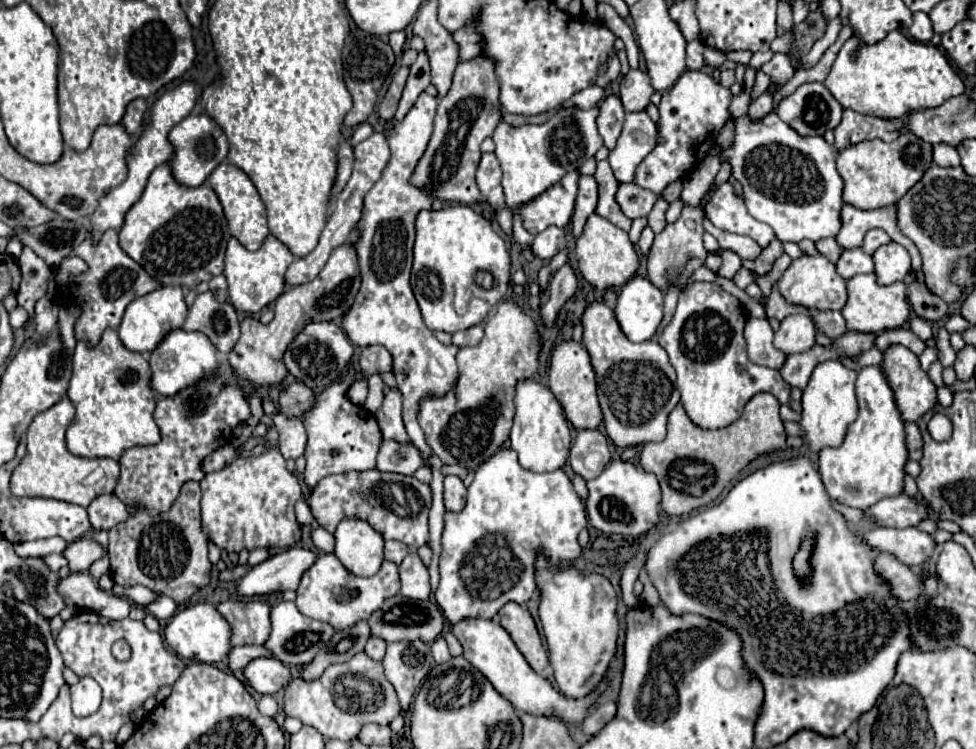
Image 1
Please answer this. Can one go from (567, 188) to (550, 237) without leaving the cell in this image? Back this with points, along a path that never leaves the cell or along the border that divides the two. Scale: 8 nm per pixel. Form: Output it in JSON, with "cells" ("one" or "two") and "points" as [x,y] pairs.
{"cells":"two","points":[[535,235],[539,234],[539,232],[542,232],[543,230],[545,230],[545,228],[548,228],[549,226],[558,226],[559,228],[565,229]]}

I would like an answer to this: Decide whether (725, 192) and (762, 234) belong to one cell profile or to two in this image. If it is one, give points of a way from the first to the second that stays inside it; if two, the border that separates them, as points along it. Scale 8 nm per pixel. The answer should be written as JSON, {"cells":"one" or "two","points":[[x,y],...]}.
{"cells":"one","points":[[750,222],[763,233]]}

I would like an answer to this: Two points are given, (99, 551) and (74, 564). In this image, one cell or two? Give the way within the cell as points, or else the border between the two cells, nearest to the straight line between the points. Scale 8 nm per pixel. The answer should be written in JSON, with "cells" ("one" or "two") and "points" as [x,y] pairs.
{"cells":"one","points":[[86,556]]}

